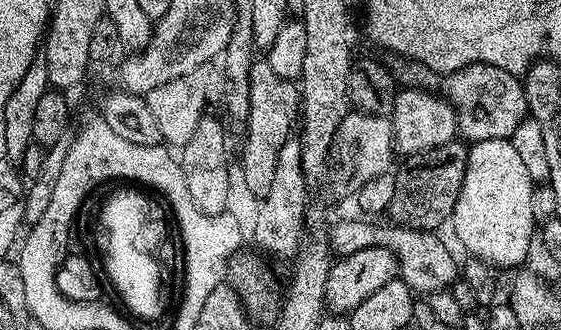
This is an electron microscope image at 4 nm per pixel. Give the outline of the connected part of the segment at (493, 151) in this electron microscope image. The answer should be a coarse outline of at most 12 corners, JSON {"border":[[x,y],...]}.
{"border":[[510,139],[470,144],[449,220],[466,254],[531,251],[533,182]]}

